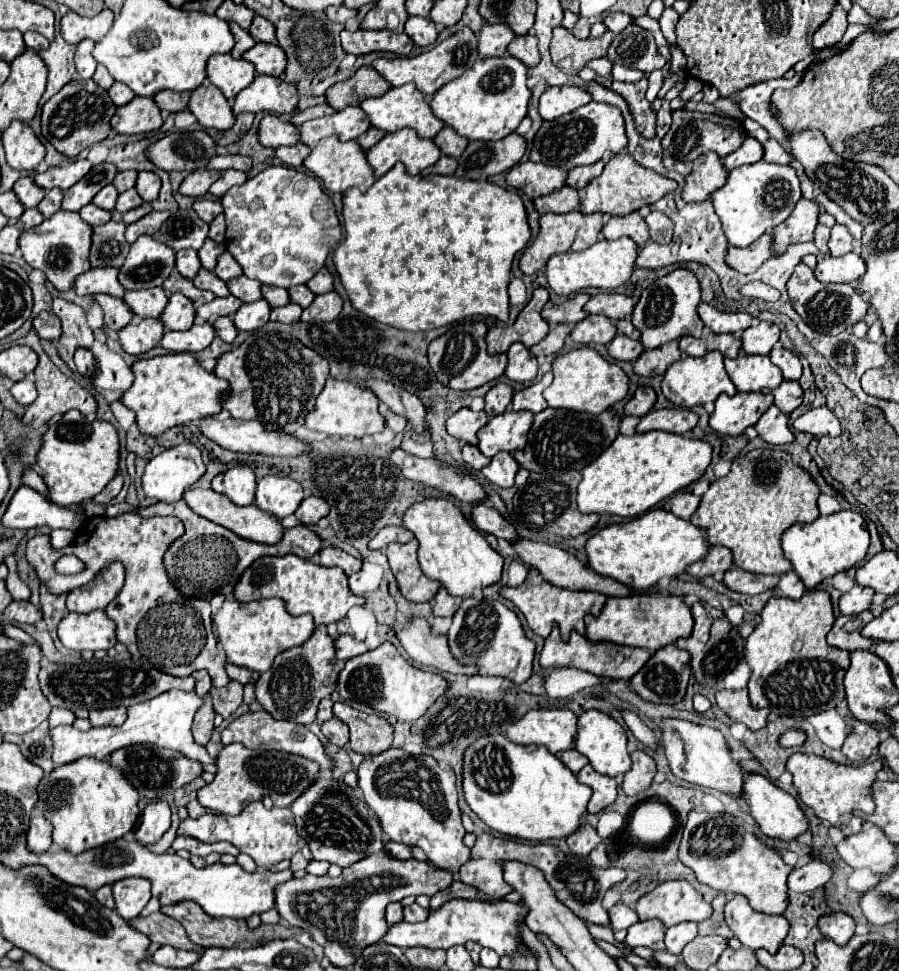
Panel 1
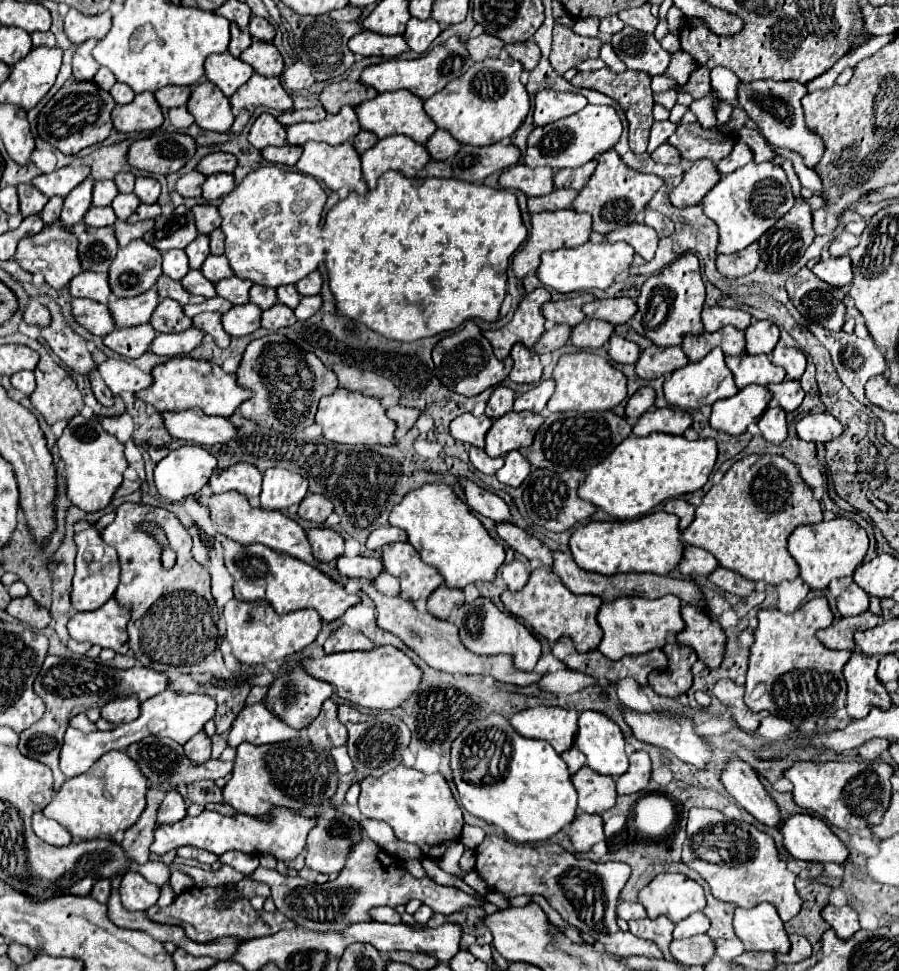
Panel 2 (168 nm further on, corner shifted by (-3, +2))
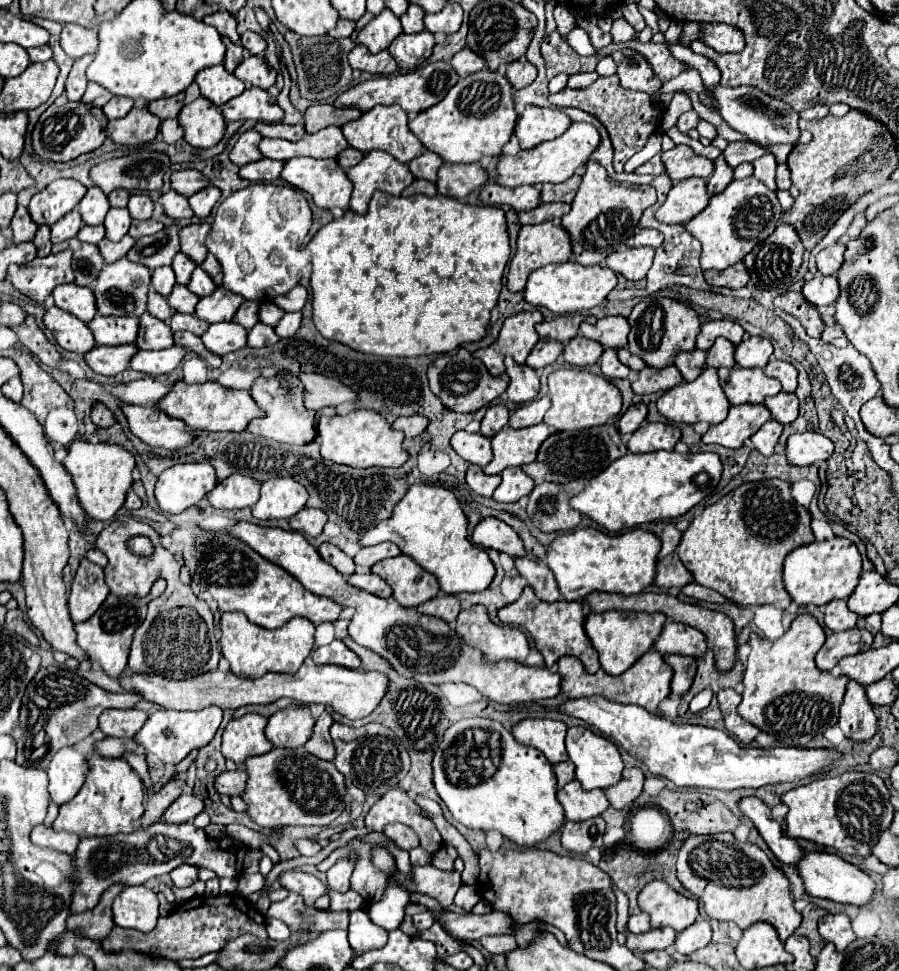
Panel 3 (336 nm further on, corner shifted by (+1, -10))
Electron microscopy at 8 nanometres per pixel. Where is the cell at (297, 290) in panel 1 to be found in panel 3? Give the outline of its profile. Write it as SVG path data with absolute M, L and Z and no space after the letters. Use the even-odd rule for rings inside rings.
M261 302L261 306L259 306L259 322L267 324L267 326L275 326L283 314L285 312L279 310L273 302Z

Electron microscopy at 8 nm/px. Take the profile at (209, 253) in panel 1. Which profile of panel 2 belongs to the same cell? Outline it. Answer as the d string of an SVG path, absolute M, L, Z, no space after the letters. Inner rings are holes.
M197 236L191 244L189 244L189 248L185 250L185 254L189 256L189 264L191 264L191 268L201 268L203 266L203 260L211 254L211 250L209 250L209 236Z

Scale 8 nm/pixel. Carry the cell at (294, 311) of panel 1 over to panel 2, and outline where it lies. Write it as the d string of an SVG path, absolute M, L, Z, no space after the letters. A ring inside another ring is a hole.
M275 304L273 308L265 310L263 316L261 316L261 326L263 328L269 328L269 330L279 330L279 328L285 328L285 326L291 326L295 324L295 312L283 304Z

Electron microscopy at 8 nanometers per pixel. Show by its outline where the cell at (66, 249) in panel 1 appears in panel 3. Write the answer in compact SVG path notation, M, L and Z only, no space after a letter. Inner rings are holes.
M71 250L35 258L31 264L25 266L11 264L11 268L7 270L7 278L11 280L15 290L25 294L33 302L43 304L55 286L75 280L71 268Z

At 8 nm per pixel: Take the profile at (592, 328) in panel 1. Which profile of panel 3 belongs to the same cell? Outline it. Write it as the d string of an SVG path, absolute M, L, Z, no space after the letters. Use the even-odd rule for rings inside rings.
M575 336L563 350L563 358L571 366L591 366L601 358L603 346L595 340L589 340L585 336Z

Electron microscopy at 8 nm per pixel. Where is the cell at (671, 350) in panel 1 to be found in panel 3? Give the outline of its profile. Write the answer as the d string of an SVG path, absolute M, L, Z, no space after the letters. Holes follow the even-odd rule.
M675 366L667 368L643 368L637 376L637 380L631 384L635 394L653 394L653 392L667 392L683 382L679 370Z

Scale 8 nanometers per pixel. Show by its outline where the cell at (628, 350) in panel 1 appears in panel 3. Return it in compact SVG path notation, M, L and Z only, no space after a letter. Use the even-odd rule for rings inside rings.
M605 348L603 356L601 356L601 372L605 378L615 380L615 378L627 378L629 368L625 364L619 362L617 358L617 350L613 348Z

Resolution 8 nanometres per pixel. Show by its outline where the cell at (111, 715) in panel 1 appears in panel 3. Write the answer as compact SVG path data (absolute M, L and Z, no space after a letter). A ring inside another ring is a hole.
M105 710L99 716L99 730L105 736L133 738L139 728L143 728L143 724L147 722L147 716L149 714L143 710Z

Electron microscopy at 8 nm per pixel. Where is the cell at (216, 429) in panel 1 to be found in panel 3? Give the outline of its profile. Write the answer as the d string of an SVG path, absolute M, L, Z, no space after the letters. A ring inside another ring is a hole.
M121 402L119 408L127 418L129 430L149 446L177 450L189 446L195 438L195 432L187 432L181 420L163 414L163 410L155 406L135 406Z

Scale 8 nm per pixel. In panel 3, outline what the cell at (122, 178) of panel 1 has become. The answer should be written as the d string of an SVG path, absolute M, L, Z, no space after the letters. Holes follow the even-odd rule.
M113 190L109 194L111 208L127 208L127 200L129 200L129 192L125 192L125 190Z

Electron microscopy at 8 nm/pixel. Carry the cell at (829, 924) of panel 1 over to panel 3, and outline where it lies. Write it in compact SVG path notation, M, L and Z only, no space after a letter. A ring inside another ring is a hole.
M827 914L819 920L819 934L827 942L833 942L837 950L845 950L853 940L855 934L851 930L851 920L847 914Z

